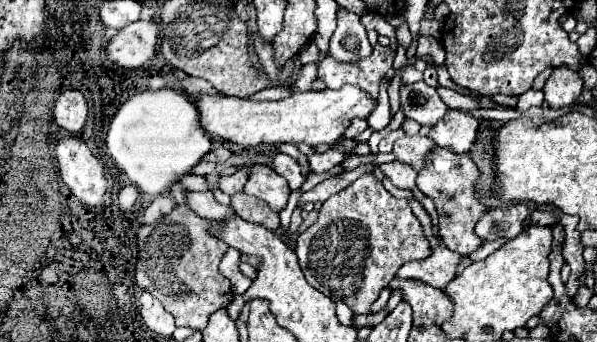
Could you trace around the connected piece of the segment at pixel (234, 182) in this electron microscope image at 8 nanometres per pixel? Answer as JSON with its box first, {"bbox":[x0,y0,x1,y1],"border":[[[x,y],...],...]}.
{"bbox":[219,165,249,195],"border":[[[241,165],[233,175],[229,175],[229,177],[221,177],[221,181],[219,181],[219,189],[223,191],[223,193],[227,193],[227,195],[233,195],[233,193],[237,193],[237,191],[243,191],[243,187],[245,187],[245,183],[247,183],[247,179],[249,179],[249,165]]]}

